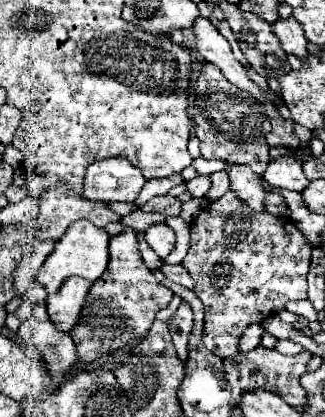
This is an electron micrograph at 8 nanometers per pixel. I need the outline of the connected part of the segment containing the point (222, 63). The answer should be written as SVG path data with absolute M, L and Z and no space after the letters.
M197 16L193 22L193 30L195 30L195 42L197 42L197 52L211 64L215 64L223 76L239 86L241 90L247 90L251 96L255 96L257 100L265 100L269 98L275 104L275 94L271 90L261 90L257 84L253 84L241 62L237 62L233 58L233 52L229 48L229 42L217 32L217 28L203 16Z

